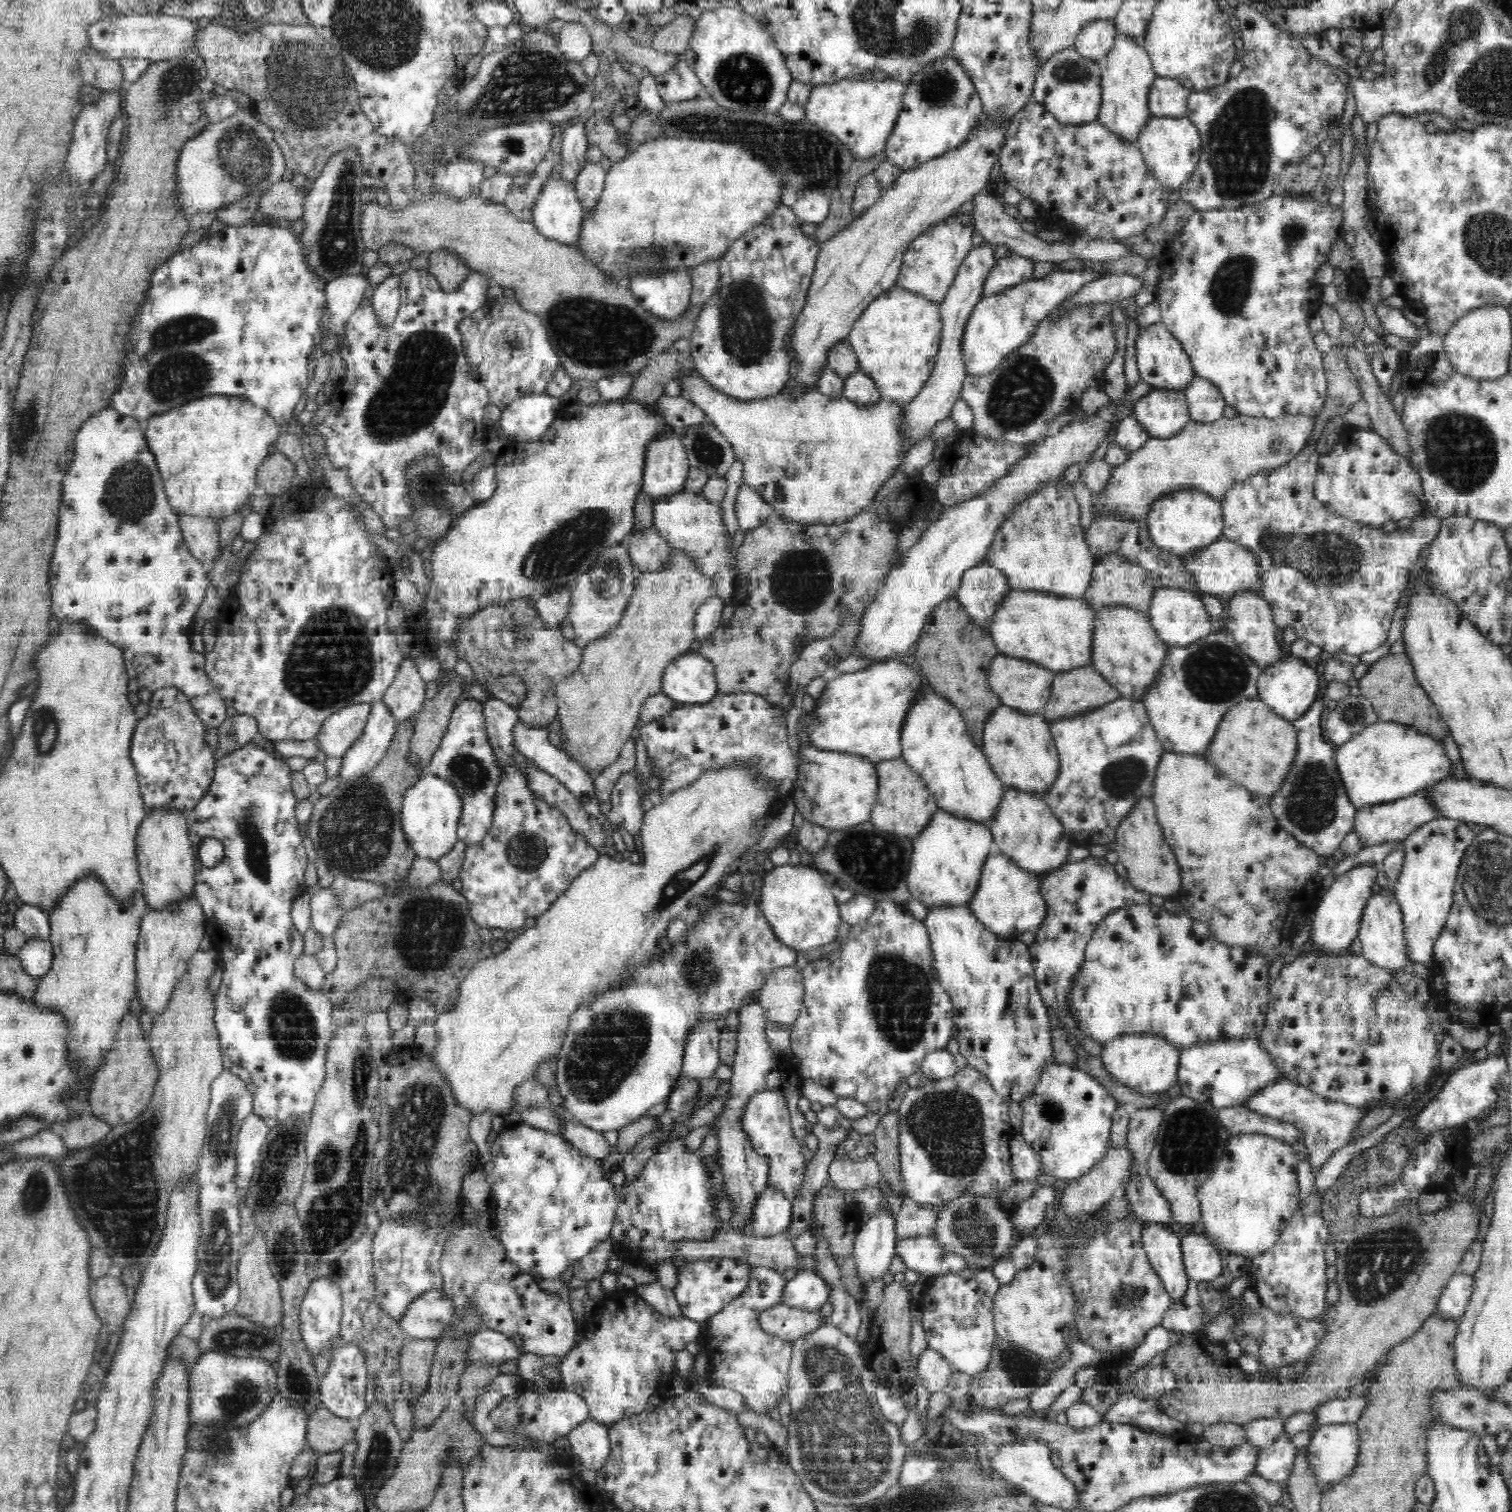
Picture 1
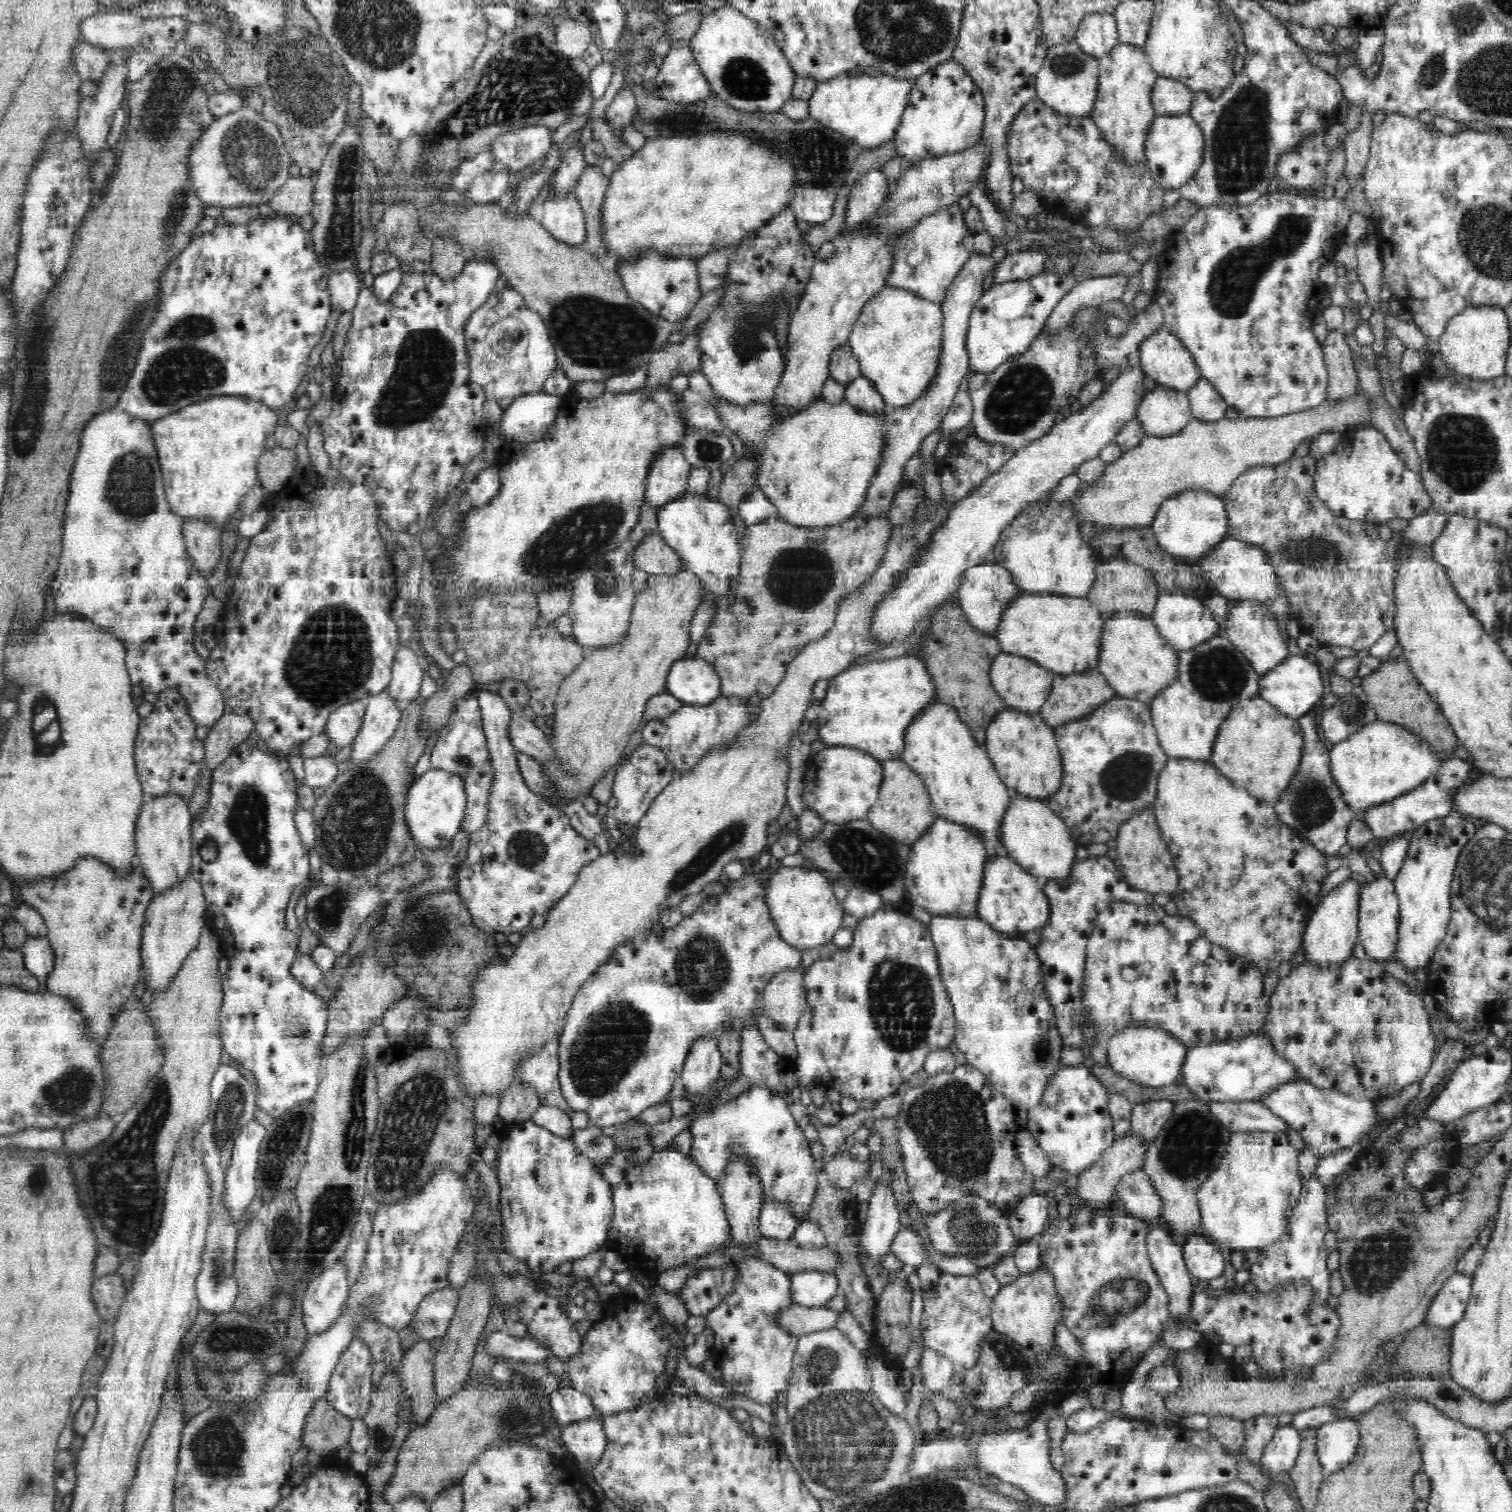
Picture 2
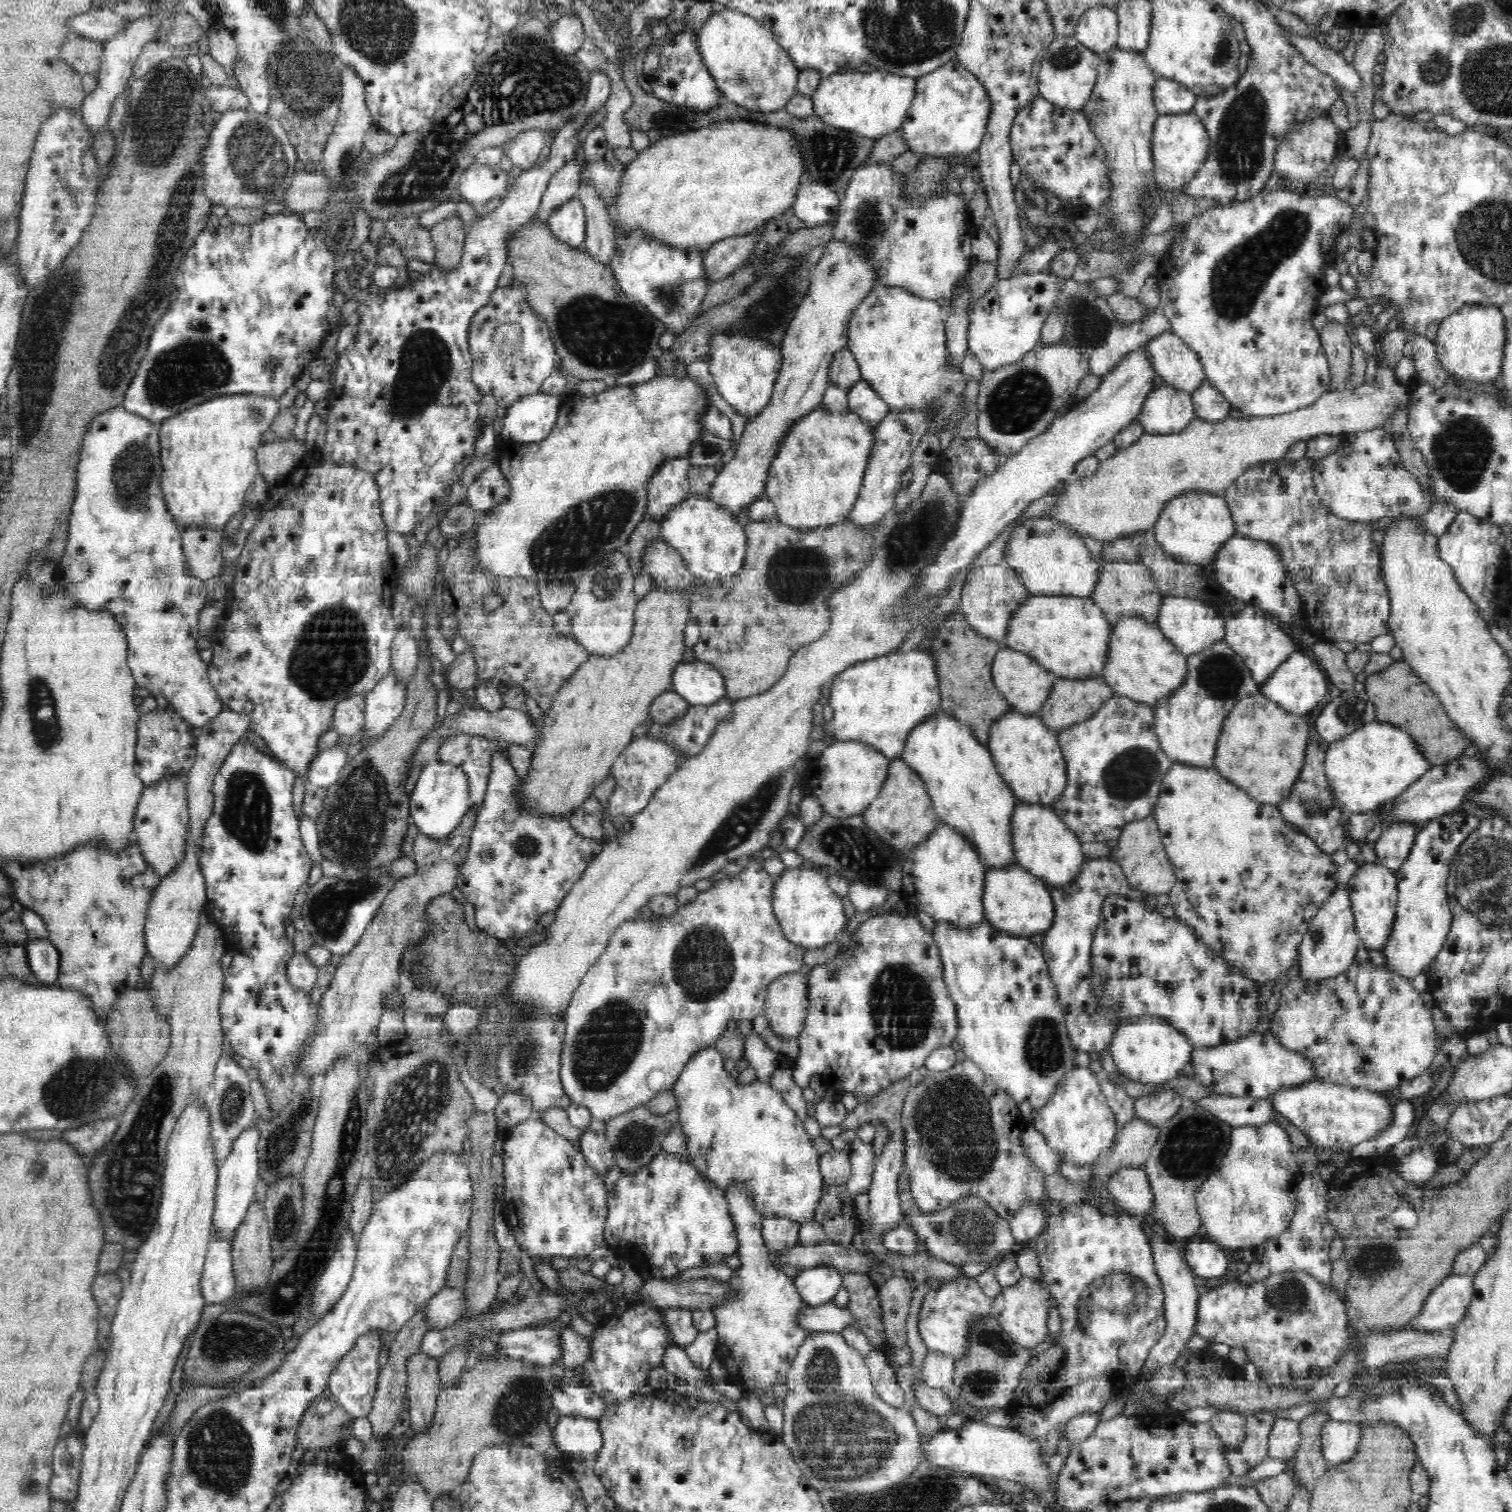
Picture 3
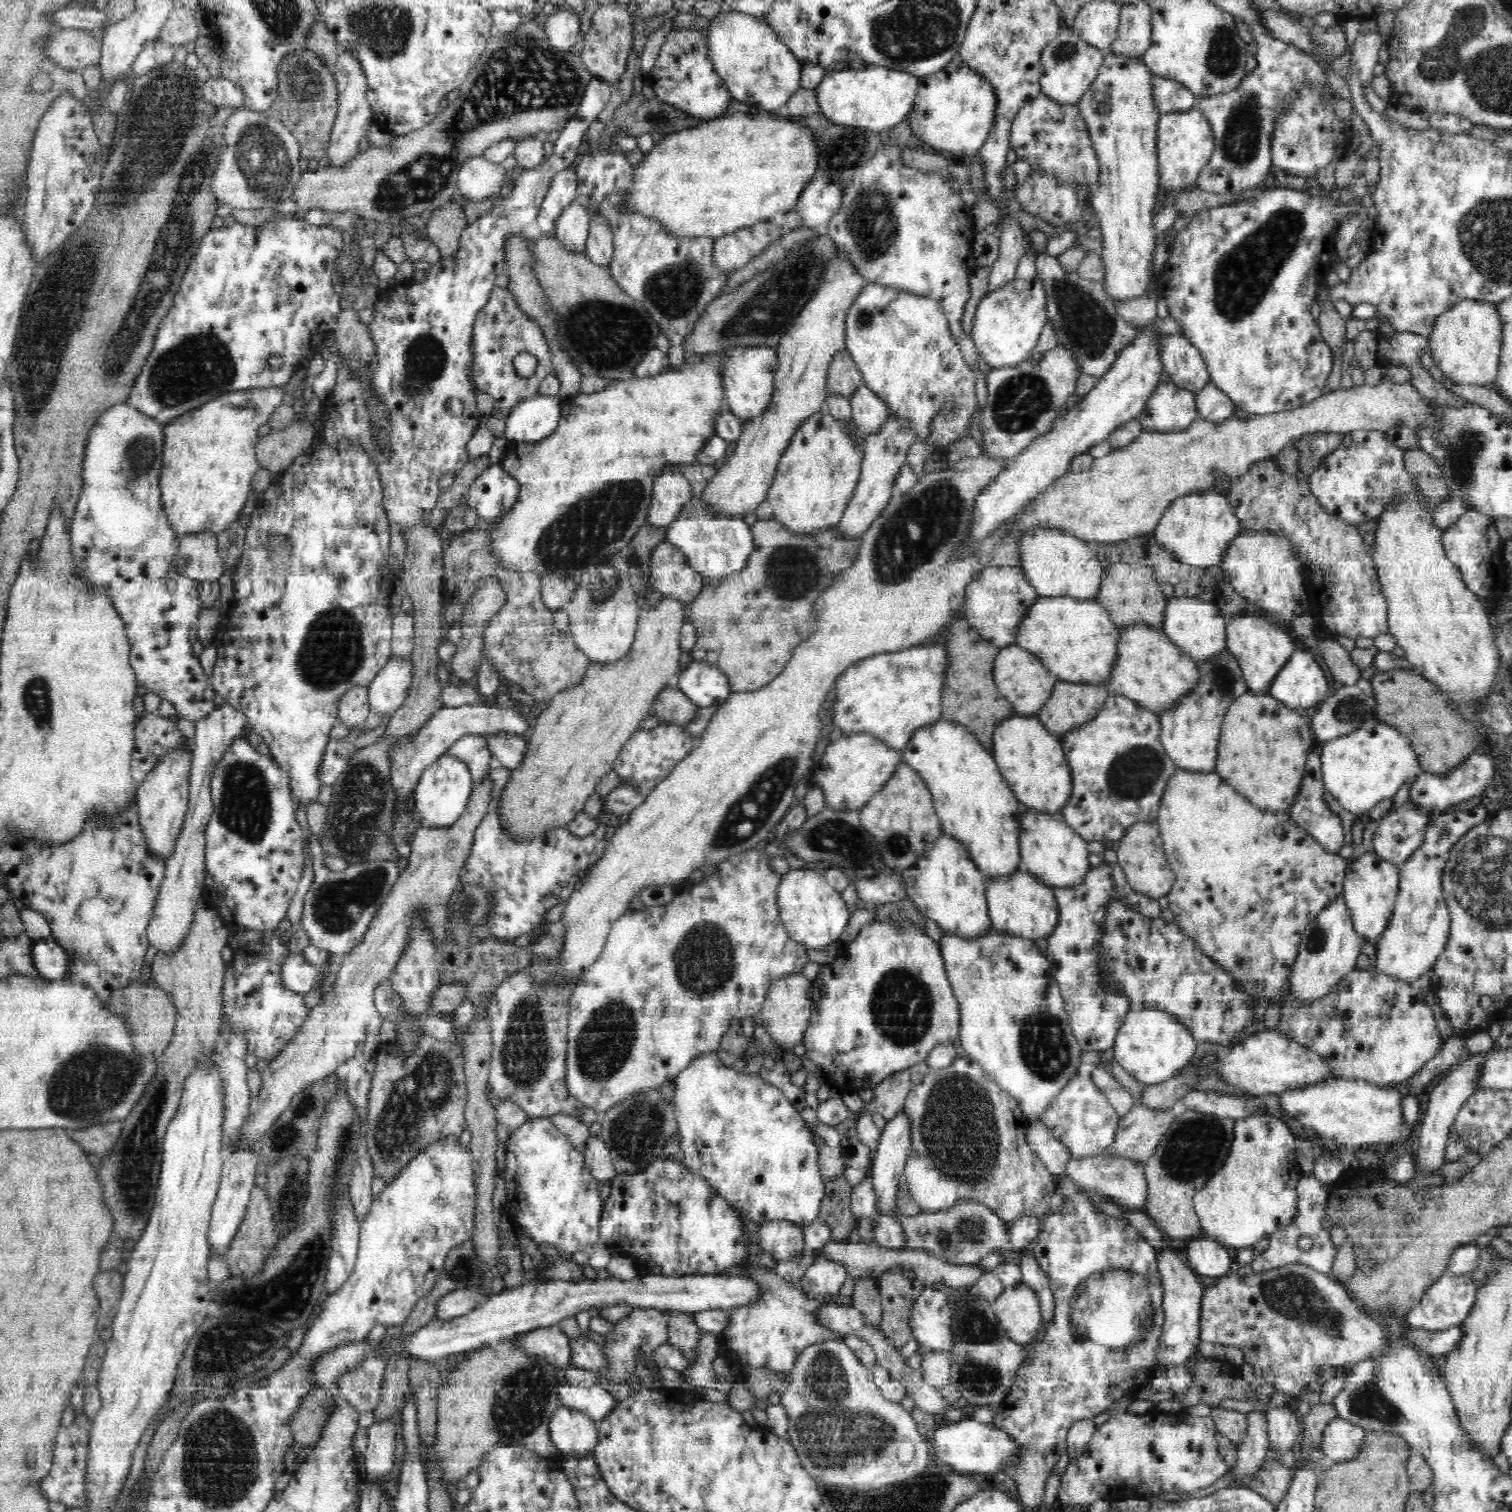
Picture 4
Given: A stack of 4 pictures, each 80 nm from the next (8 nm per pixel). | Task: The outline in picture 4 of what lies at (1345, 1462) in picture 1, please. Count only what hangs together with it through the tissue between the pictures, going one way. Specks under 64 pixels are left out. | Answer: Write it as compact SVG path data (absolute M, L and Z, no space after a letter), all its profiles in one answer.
M1334 1418L1324 1430L1322 1452L1336 1463L1352 1460L1361 1452L1365 1433L1348 1420Z

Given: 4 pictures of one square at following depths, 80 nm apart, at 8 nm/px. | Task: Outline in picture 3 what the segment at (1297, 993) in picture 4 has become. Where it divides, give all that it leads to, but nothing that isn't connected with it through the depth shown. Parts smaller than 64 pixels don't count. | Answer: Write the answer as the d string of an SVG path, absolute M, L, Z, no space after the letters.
M1343 885L1332 893L1332 896L1318 909L1307 934L1299 947L1300 974L1306 986L1321 986L1330 980L1346 974L1355 963L1355 956L1362 940L1355 928L1354 912L1351 908L1350 891Z

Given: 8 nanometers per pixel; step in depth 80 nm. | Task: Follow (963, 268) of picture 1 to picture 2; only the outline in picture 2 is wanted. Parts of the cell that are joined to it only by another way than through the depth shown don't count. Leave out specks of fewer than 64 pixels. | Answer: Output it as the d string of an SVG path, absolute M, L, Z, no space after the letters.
M976 253L970 255L965 262L965 266L958 272L957 278L949 286L946 298L940 303L943 312L943 339L940 356L940 364L938 374L932 382L932 386L928 388L926 394L922 394L916 402L906 407L895 407L886 412L885 418L885 434L887 434L887 446L885 447L885 458L881 468L876 472L876 476L872 478L866 501L858 513L866 515L884 515L888 513L891 504L895 500L896 494L904 484L903 472L909 460L918 453L921 443L928 435L934 433L941 426L944 416L948 414L954 398L963 394L963 386L960 386L966 372L969 368L969 354L967 351L966 337L969 329L969 318L974 310L974 305L980 300L984 294L982 282L986 278L986 274L994 268L994 259L990 255Z

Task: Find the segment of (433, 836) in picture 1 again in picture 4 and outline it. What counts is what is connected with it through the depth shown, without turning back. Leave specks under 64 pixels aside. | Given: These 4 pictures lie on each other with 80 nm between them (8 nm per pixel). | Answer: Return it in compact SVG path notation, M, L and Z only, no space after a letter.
M443 753L429 767L422 771L414 794L416 811L420 813L421 826L435 828L438 825L452 825L462 816L473 790L473 775L468 764L452 753Z

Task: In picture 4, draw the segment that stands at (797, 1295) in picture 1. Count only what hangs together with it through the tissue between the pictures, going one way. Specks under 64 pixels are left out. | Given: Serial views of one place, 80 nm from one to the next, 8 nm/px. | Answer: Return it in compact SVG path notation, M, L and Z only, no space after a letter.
M818 1258L811 1262L799 1284L807 1297L818 1300L826 1294L837 1294L848 1276L843 1264L827 1258Z

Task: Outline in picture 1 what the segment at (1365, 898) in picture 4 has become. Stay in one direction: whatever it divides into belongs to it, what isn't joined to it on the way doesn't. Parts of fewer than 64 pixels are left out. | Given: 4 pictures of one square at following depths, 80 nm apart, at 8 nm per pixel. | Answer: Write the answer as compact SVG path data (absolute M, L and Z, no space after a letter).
M1383 888L1377 894L1372 892L1366 909L1363 910L1359 936L1357 937L1361 943L1361 955L1366 960L1370 960L1370 963L1389 971L1394 976L1399 971L1409 970L1412 963L1410 957L1406 955L1407 945L1403 937L1403 929L1401 906L1398 905L1395 895L1388 893Z

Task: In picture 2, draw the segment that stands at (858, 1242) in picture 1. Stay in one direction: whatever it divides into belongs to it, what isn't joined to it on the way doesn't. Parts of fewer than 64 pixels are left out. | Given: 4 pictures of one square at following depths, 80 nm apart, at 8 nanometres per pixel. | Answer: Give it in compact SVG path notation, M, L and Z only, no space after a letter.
M884 1169L882 1179L876 1184L869 1200L867 1217L861 1222L858 1241L860 1250L868 1256L868 1260L882 1263L884 1256L891 1251L892 1240L901 1229L898 1202L893 1195L892 1173Z

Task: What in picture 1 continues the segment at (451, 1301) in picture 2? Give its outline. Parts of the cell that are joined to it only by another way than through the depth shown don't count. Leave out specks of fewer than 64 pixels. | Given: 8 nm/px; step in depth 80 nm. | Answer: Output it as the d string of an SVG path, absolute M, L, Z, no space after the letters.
M439 1289L425 1292L414 1299L398 1323L403 1332L414 1338L438 1340L454 1316L453 1302Z

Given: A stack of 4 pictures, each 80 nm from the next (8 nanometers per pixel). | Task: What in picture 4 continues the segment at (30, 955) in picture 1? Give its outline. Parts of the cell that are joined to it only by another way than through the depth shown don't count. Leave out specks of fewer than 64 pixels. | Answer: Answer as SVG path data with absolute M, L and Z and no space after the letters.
M36 940L32 946L34 967L38 970L40 977L48 980L63 980L68 968L70 968L71 954L60 945L56 945L56 940Z

